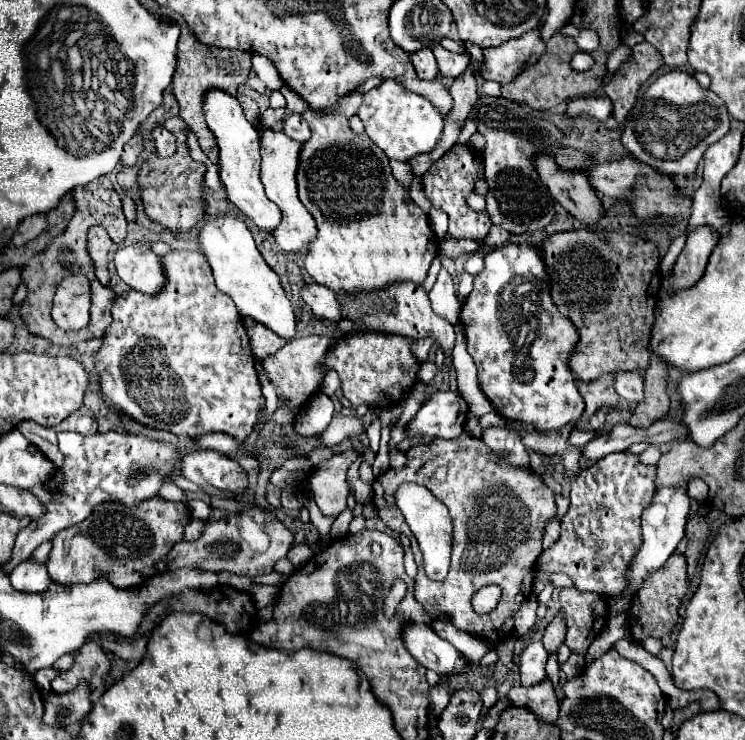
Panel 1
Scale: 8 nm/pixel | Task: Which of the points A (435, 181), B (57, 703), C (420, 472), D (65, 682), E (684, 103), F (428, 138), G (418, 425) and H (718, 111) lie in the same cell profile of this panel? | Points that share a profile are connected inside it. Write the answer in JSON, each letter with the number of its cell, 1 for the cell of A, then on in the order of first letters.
{"A":1,"B":2,"C":3,"D":4,"E":5,"F":6,"G":7,"H":5}

